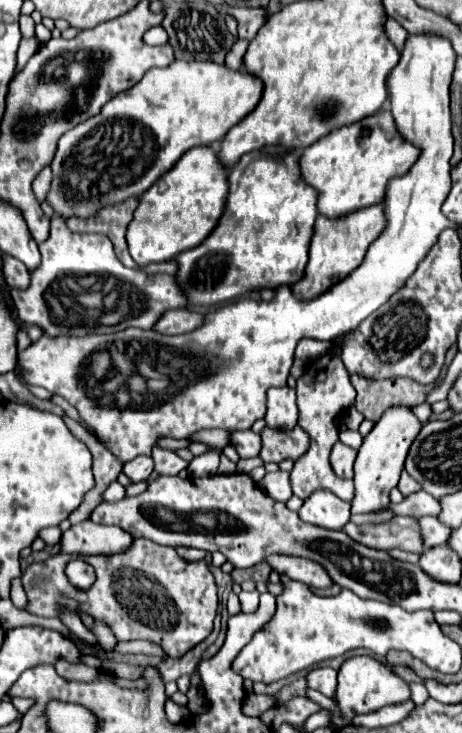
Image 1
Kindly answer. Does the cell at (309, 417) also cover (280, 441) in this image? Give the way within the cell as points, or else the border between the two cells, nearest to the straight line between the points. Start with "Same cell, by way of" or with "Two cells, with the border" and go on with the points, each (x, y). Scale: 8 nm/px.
Two cells, with the border (294, 461), (298, 460), (308, 450), (310, 445), (308, 433), (304, 432), (300, 425), (297, 425)

